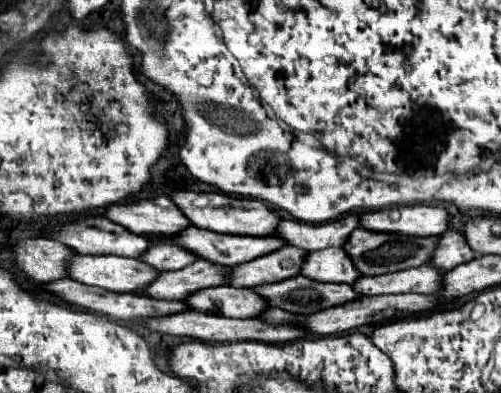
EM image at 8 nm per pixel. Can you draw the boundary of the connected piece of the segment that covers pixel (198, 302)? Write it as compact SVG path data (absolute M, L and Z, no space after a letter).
M233 285L201 289L189 295L187 303L195 311L217 313L225 317L241 317L241 319L257 317L269 309L269 303L265 303L265 299L259 299L259 295L253 295L253 289L233 287Z

